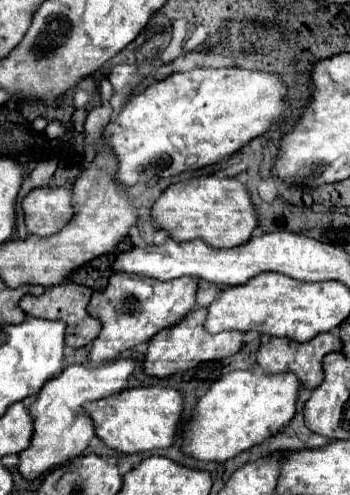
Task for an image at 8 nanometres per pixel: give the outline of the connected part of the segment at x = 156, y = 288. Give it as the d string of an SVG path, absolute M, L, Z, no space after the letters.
M114 273L108 281L108 287L102 291L94 291L88 303L88 313L102 321L102 331L94 339L90 349L90 359L114 359L122 351L148 341L160 329L174 325L174 321L180 321L180 317L196 305L196 289L198 283L192 277L178 277L172 281L144 281L144 277Z

